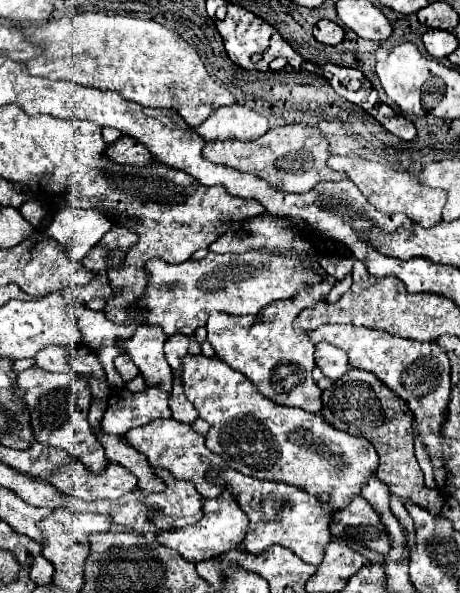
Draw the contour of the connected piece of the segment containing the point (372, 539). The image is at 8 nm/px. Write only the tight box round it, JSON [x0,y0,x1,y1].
[330,496,390,554]

